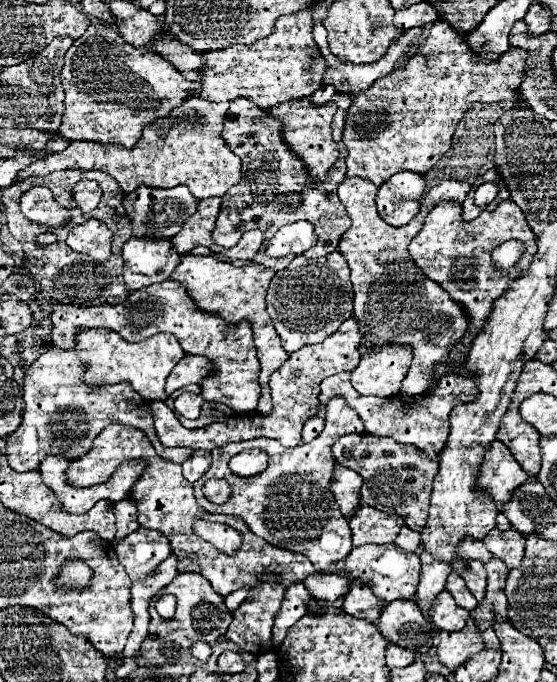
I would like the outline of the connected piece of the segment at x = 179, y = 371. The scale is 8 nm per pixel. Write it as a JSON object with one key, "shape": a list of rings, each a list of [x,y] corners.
{"shape":[[[183,356],[167,378],[167,384],[165,384],[167,396],[171,396],[175,390],[179,390],[187,384],[199,384],[201,378],[209,372],[211,372],[211,364],[209,364],[207,358]]]}

